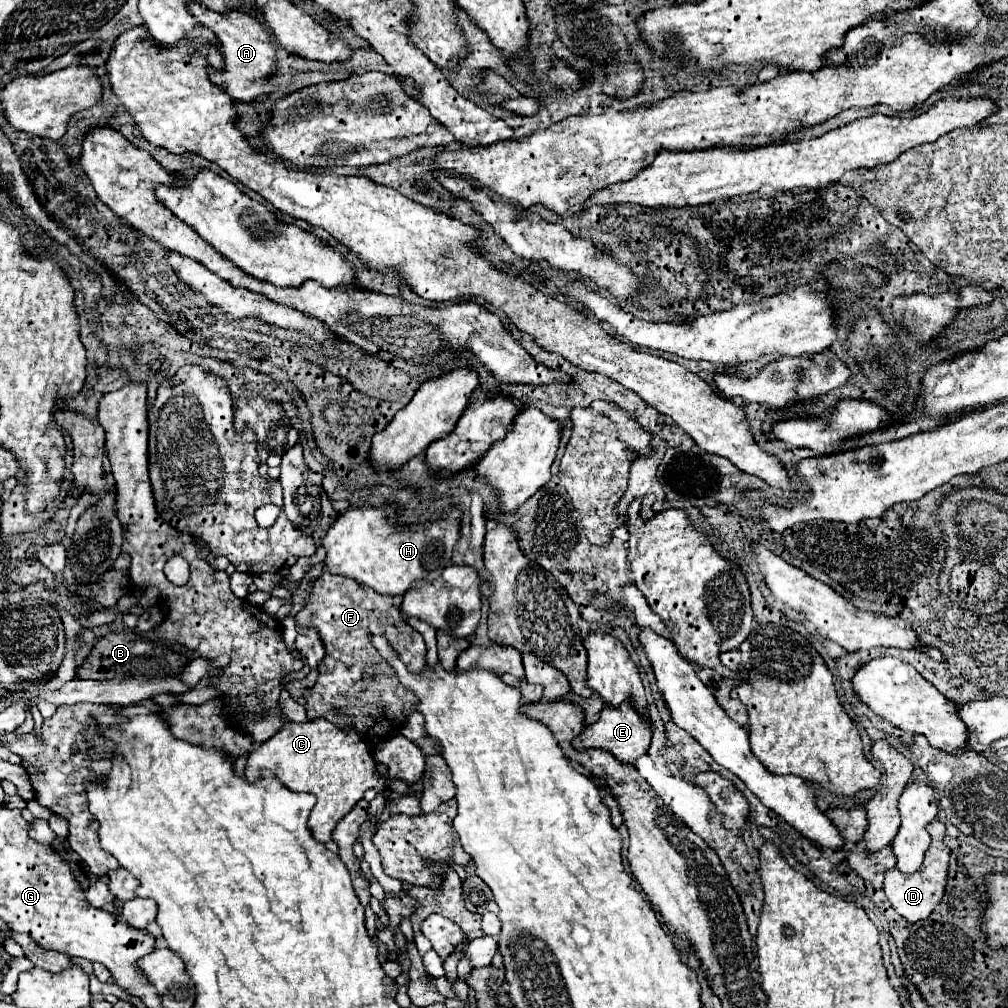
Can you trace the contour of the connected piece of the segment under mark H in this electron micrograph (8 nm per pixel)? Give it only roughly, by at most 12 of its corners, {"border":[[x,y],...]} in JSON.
{"border":[[350,507],[322,569],[388,597],[450,565],[460,511],[400,529]]}

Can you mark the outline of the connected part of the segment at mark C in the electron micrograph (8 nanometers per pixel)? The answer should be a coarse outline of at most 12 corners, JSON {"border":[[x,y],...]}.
{"border":[[328,719],[286,721],[248,755],[316,795],[314,841],[328,843],[378,771],[364,741]]}

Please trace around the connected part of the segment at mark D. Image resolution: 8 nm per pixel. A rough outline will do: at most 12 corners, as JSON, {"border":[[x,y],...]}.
{"border":[[944,825],[932,843],[914,875],[888,869],[882,885],[908,923],[926,919],[942,899],[950,851]]}

